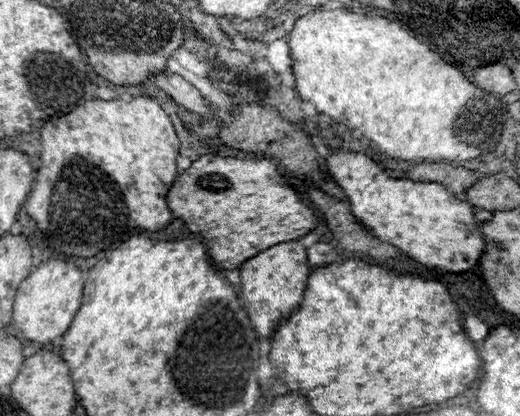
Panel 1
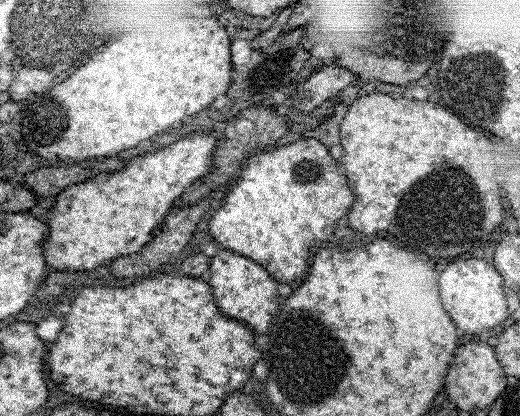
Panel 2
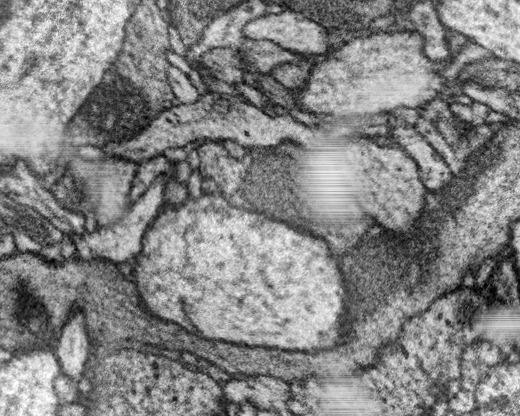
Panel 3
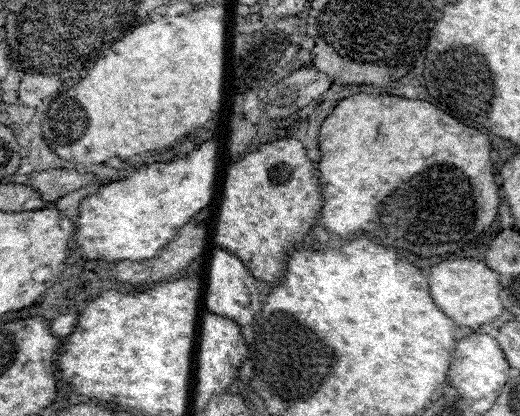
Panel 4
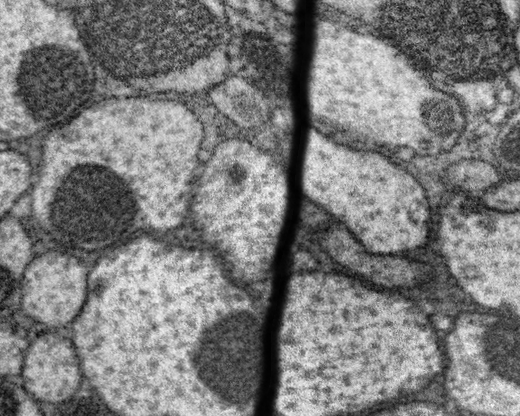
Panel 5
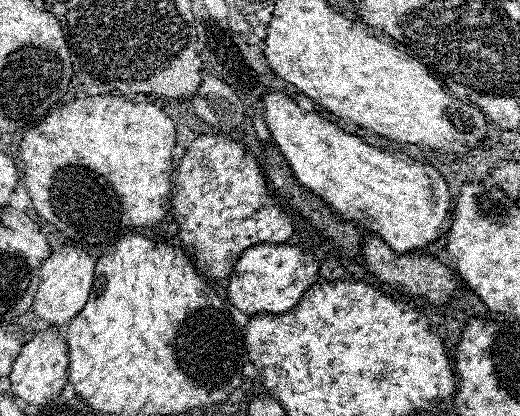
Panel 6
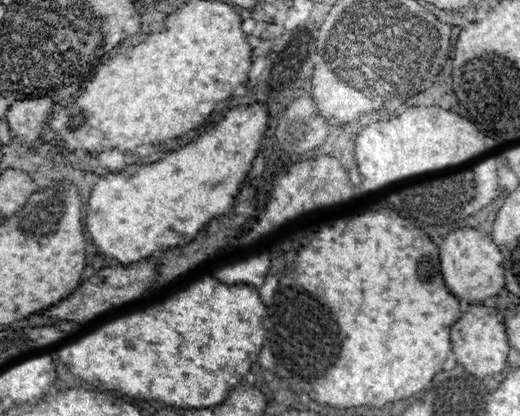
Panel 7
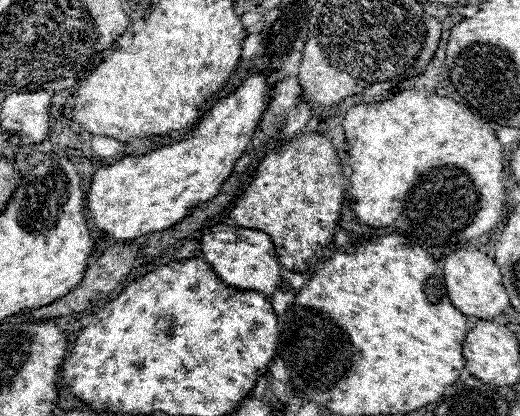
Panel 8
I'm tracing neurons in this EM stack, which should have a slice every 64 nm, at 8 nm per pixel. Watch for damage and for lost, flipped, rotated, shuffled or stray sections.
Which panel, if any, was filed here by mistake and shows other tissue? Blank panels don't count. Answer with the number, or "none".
3

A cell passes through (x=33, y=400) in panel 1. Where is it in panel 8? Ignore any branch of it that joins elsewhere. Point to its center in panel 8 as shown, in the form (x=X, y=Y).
(x=491, y=353)

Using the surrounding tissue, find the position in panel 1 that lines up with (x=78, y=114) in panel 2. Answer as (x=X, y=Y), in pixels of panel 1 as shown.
(x=442, y=115)

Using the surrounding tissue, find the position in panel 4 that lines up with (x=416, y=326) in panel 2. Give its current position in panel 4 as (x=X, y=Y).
(x=405, y=324)

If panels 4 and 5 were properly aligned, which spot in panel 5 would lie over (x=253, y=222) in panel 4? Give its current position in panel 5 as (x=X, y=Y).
(x=264, y=222)

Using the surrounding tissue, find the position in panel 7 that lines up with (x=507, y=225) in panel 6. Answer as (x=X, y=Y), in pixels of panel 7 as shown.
(x=20, y=245)

